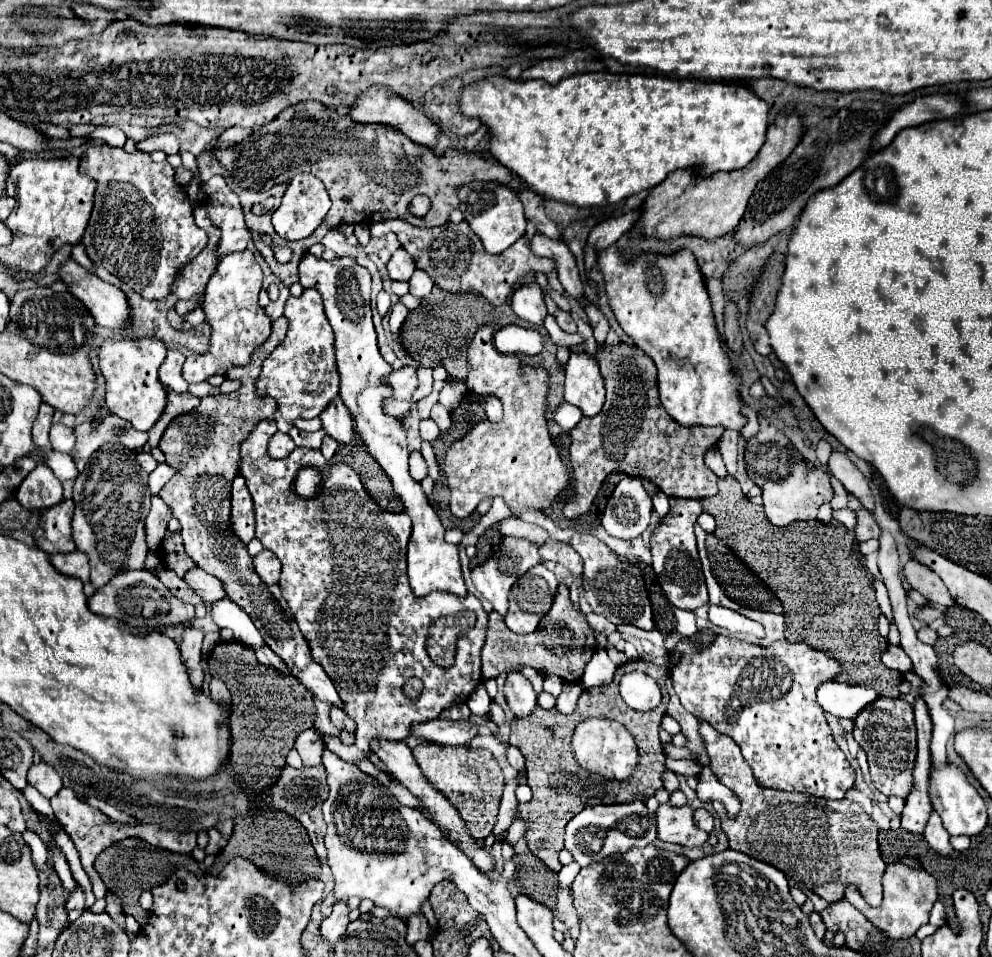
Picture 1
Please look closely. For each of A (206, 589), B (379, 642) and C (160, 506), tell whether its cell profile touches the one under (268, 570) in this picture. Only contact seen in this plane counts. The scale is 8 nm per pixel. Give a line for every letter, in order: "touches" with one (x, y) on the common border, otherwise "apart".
A: apart
B: touches (279, 561)
C: apart

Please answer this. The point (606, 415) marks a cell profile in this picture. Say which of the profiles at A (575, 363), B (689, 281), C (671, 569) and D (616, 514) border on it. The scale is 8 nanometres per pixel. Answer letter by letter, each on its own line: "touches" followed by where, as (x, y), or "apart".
A: touches (604, 389)
B: touches (661, 402)
C: touches (685, 498)
D: touches (633, 477)

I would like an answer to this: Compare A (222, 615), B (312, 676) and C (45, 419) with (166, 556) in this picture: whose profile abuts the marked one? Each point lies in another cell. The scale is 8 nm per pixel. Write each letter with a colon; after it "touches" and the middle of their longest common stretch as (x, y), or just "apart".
A: apart
B: touches (185, 550)
C: apart

